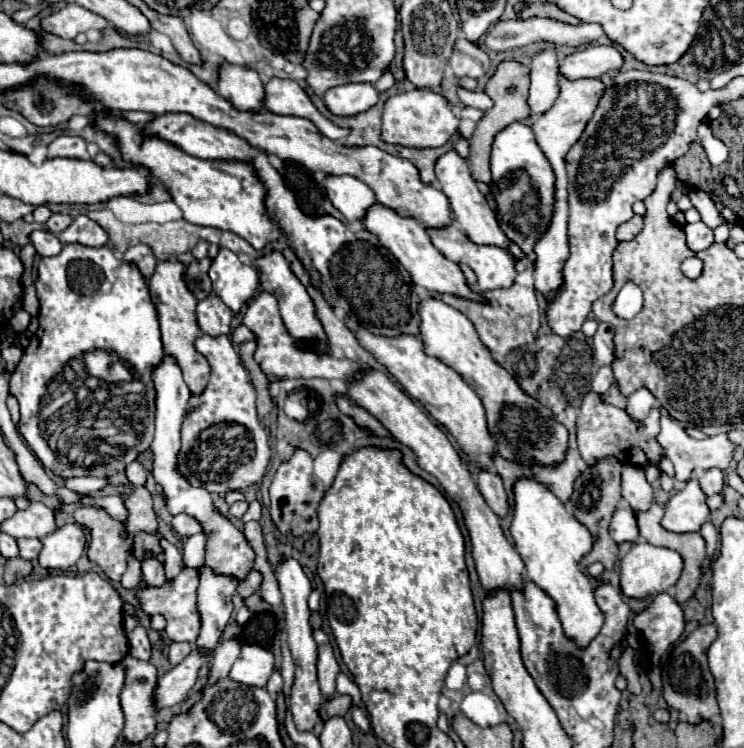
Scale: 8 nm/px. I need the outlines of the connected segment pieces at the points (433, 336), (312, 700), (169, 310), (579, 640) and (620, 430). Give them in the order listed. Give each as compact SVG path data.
M436 298L420 304L420 318L426 354L438 358L440 362L456 370L464 378L464 382L480 396L486 408L488 430L494 438L496 452L504 460L524 466L540 464L544 468L556 468L558 464L562 464L568 454L566 426L554 418L550 408L526 394L518 386L518 380L492 358L490 350L482 344L474 324L462 312L450 308L448 304Z
M284 560L278 566L278 584L280 584L280 594L282 602L286 608L286 632L288 632L288 648L292 652L294 664L296 664L296 676L290 692L290 712L294 718L294 724L300 732L310 732L314 724L318 722L318 710L322 704L322 692L316 680L316 642L312 638L312 628L308 624L310 618L310 608L306 604L312 588L310 580L306 578L304 570L296 560Z
M178 260L158 262L156 272L148 282L148 288L150 288L150 296L152 296L152 302L154 302L156 312L158 312L164 352L178 360L182 374L184 374L184 382L188 384L190 392L198 394L198 392L202 392L202 388L208 382L210 366L208 366L208 360L202 354L198 354L194 348L194 340L198 336L202 336L202 330L200 330L200 326L196 322L196 314L194 314L198 300L194 298L194 294L186 286L186 280L182 278L182 274L184 274L184 264Z
M532 478L518 480L514 486L514 500L516 508L510 534L516 552L524 560L526 578L554 600L566 638L574 640L578 648L586 648L604 624L604 614L594 600L594 586L580 570L580 560L590 552L594 540L576 518L568 516L566 506L544 484Z
M588 392L582 400L576 426L578 426L578 448L588 466L594 466L594 462L602 458L618 458L618 462L622 464L634 464L640 468L648 468L648 466L660 468L660 458L666 456L666 450L662 450L662 446L656 440L658 430L660 430L658 408L652 408L648 418L640 422L640 420L630 418L626 410L610 406L602 402L598 394Z

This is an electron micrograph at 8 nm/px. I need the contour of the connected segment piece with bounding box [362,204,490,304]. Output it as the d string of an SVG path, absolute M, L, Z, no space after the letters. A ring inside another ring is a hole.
M374 204L362 224L366 226L366 230L370 230L372 234L378 236L378 240L398 258L398 262L410 272L412 276L412 282L418 284L418 286L424 286L426 290L430 292L438 292L438 294L452 294L452 296L458 296L458 298L464 298L464 300L472 300L472 302L478 302L478 304L490 304L488 298L484 298L480 292L472 290L468 286L468 280L466 276L462 274L460 266L452 260L448 260L432 242L430 242L430 236L426 234L426 230L412 218L402 218L398 216L394 210L382 206L382 204Z

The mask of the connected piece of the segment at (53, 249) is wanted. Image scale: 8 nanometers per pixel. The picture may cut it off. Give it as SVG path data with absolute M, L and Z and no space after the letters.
M34 230L30 234L30 240L32 240L32 244L40 256L58 256L62 250L62 242L50 232Z

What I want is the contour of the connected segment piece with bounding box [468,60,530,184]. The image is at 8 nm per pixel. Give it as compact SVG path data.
M504 60L496 66L496 72L492 74L492 78L486 84L486 94L494 100L494 106L490 110L486 110L484 118L478 122L472 140L470 140L470 168L472 168L472 176L480 182L490 184L490 148L492 142L496 138L498 132L502 132L506 126L526 120L530 116L530 108L526 104L526 94L530 88L530 68L522 62L514 62L514 60Z

